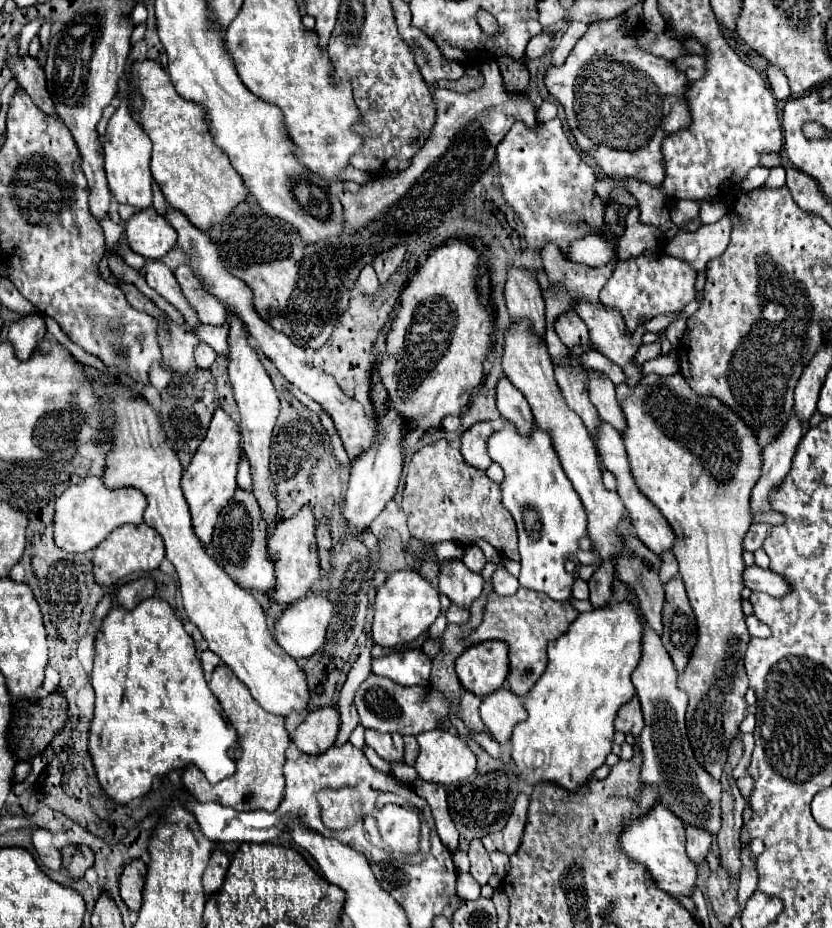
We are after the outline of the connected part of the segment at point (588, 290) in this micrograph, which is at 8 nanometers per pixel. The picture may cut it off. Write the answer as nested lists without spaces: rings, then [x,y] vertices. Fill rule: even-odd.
[[[545,246],[543,252],[543,264],[547,268],[547,278],[553,286],[565,286],[565,292],[571,298],[571,308],[575,308],[577,300],[575,296],[583,296],[589,300],[589,304],[597,306],[597,296],[601,288],[605,286],[609,274],[615,270],[615,262],[609,262],[601,268],[587,268],[583,264],[571,264],[561,258],[557,252],[557,246]]]

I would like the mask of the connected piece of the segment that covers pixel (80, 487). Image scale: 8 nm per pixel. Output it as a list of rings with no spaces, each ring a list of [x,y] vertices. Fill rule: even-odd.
[[[89,476],[81,484],[69,486],[55,502],[55,544],[67,552],[93,550],[111,530],[121,524],[141,524],[145,512],[145,494],[141,490],[107,488],[103,476]]]

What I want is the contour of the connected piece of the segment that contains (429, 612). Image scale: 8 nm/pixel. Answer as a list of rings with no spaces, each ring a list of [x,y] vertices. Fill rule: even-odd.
[[[415,570],[393,572],[385,584],[377,590],[375,618],[373,618],[373,640],[383,648],[395,648],[417,640],[429,630],[441,612],[439,592]]]

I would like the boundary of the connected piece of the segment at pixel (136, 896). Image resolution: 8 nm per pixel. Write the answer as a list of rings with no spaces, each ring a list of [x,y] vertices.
[[[131,860],[121,878],[119,878],[119,888],[121,888],[121,898],[127,904],[129,910],[139,910],[141,906],[141,892],[143,892],[143,884],[145,884],[145,874],[147,874],[147,866],[143,860]]]

